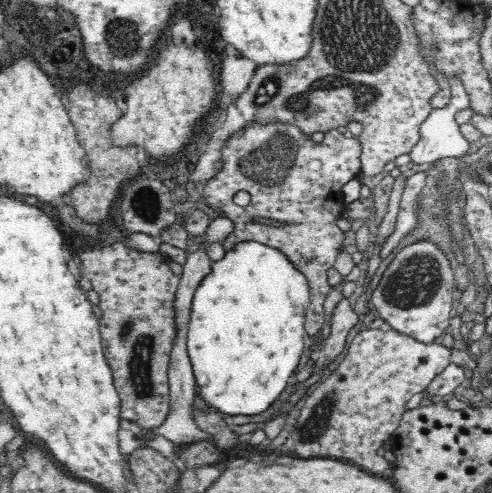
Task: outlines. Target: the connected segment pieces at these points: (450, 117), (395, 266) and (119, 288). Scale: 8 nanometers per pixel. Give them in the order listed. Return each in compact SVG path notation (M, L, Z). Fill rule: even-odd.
M453 77L449 79L450 84L450 98L444 105L444 108L433 108L427 118L420 124L419 140L416 146L411 150L411 160L417 163L434 163L435 160L443 158L460 157L466 160L466 152L468 150L468 141L464 139L459 131L459 125L455 121L455 116L463 110L471 109L472 101L470 95L463 87L461 80Z
M426 242L404 248L394 258L371 296L379 315L388 322L392 330L421 343L432 343L435 338L446 333L446 328L450 326L452 290L455 287L455 268L450 266L451 260L447 261L440 250Z
M120 241L110 243L104 248L95 248L81 253L82 273L92 283L92 288L99 294L102 316L99 319L101 347L106 364L111 368L113 383L120 397L119 415L122 419L138 422L144 428L162 426L170 412L169 362L172 339L174 338L173 300L179 276L168 268L170 262L158 251L134 251Z

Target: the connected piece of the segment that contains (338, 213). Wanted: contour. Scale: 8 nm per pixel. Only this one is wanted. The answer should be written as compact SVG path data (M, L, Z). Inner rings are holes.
M250 122L228 136L222 146L222 170L205 182L202 196L206 205L222 208L235 222L232 232L220 242L225 250L234 248L234 244L240 244L240 241L253 240L284 252L304 273L310 293L305 314L306 334L320 332L324 324L322 304L331 287L326 279L326 270L334 266L344 238L344 233L333 222L345 216L343 188L360 172L361 149L358 138L349 140L336 129L310 136L288 122ZM240 191L251 196L247 206L234 203L234 195ZM253 216L291 223L277 228L246 222Z

